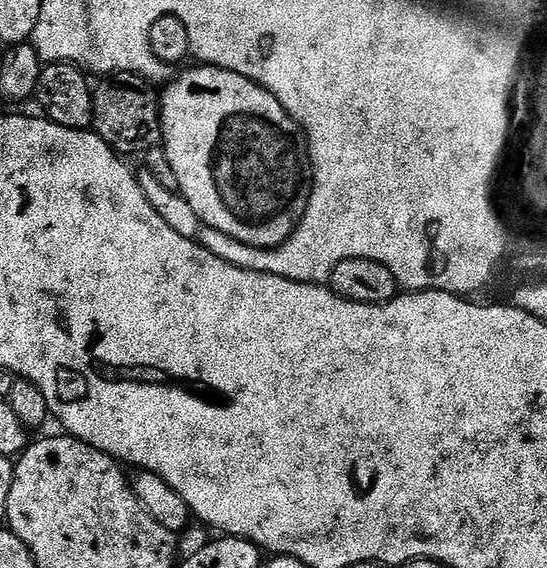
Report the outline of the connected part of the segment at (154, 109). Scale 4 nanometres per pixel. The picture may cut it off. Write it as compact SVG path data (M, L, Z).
M121 73L98 80L93 94L93 130L112 147L120 157L127 155L146 156L147 151L162 144L163 122L161 121L161 95L151 84L150 78L142 75Z

